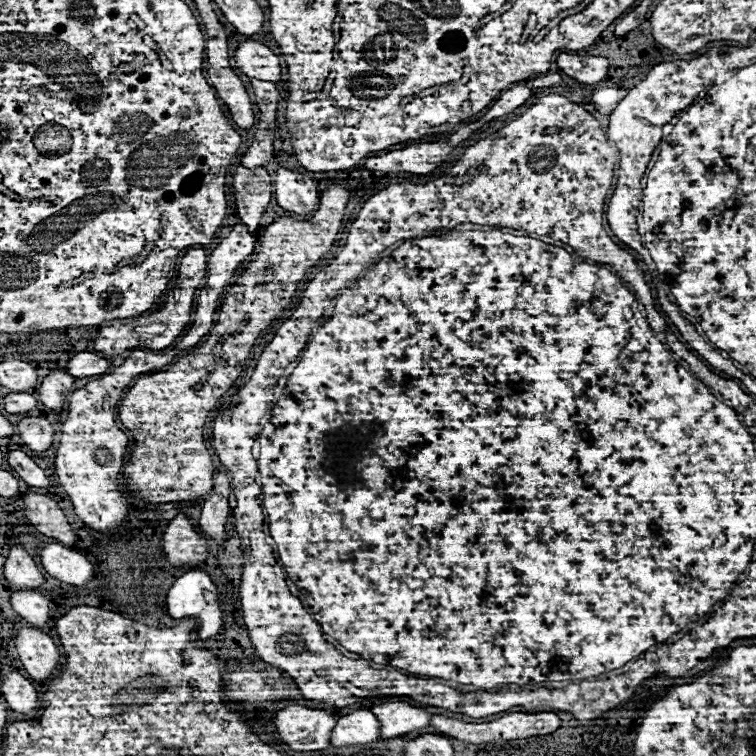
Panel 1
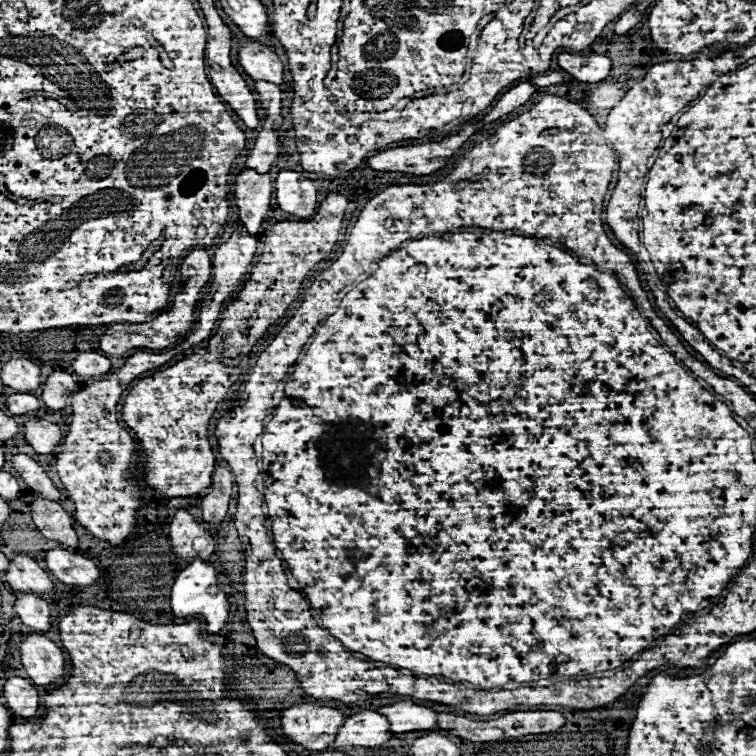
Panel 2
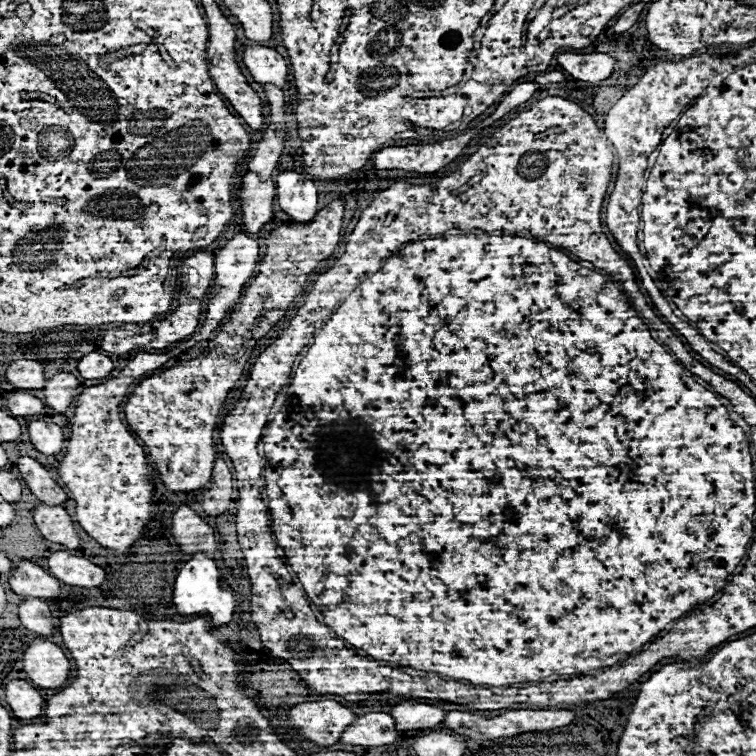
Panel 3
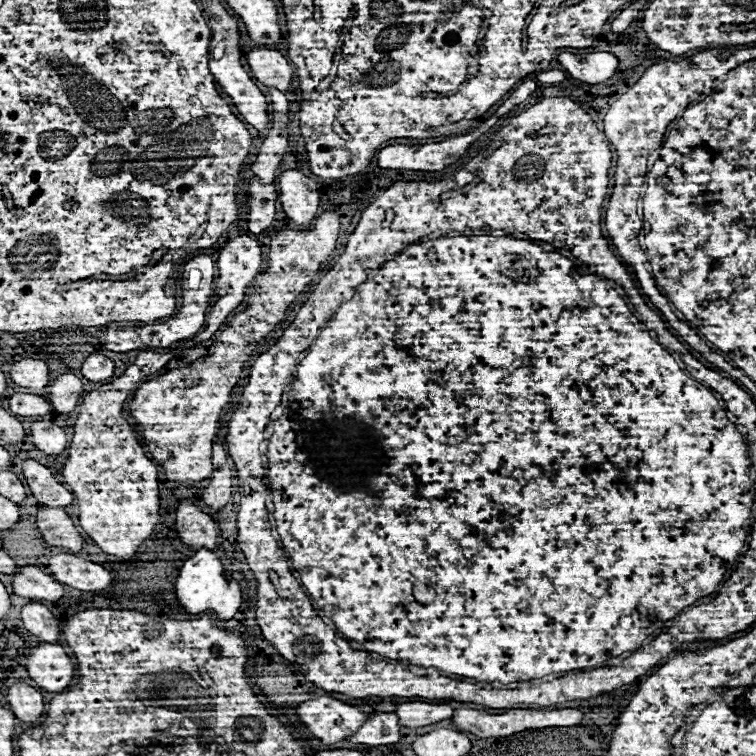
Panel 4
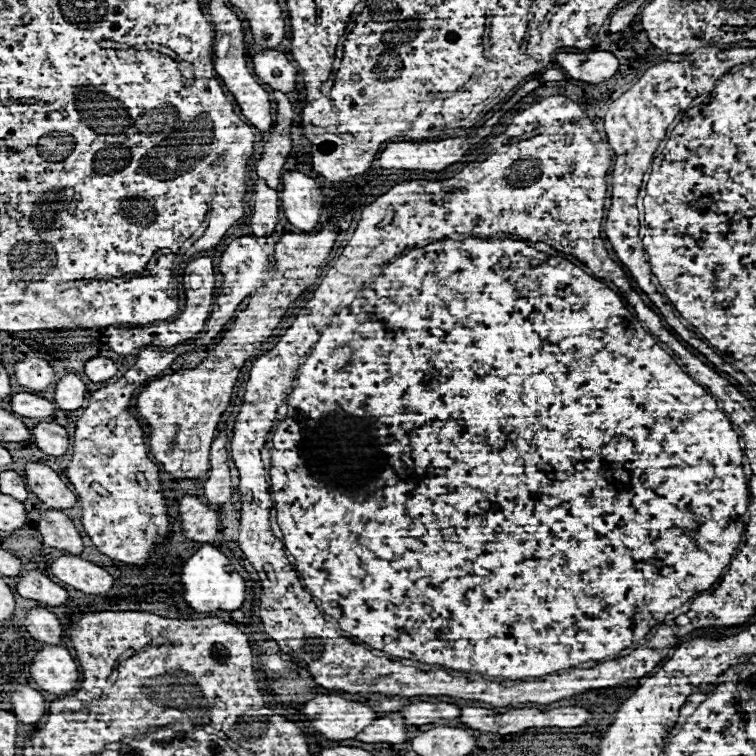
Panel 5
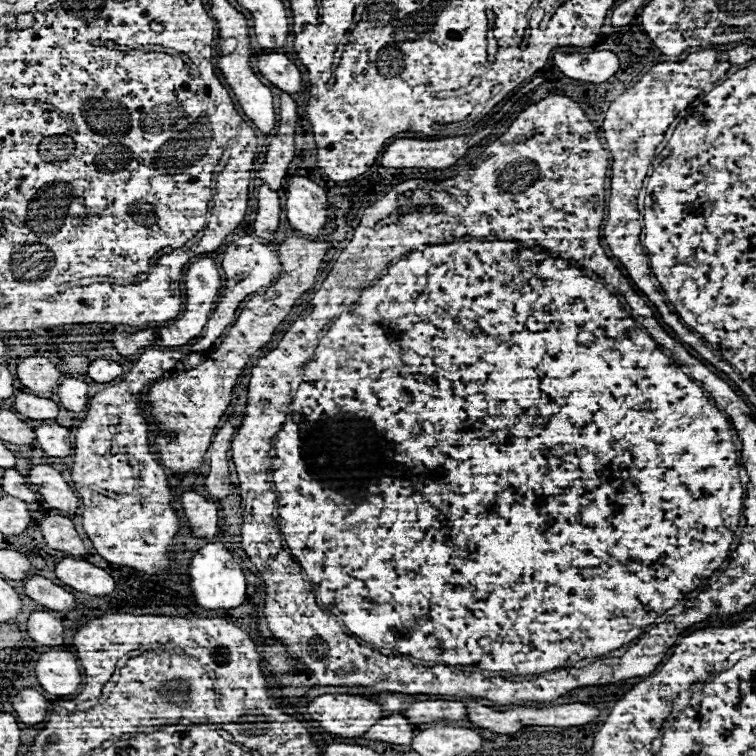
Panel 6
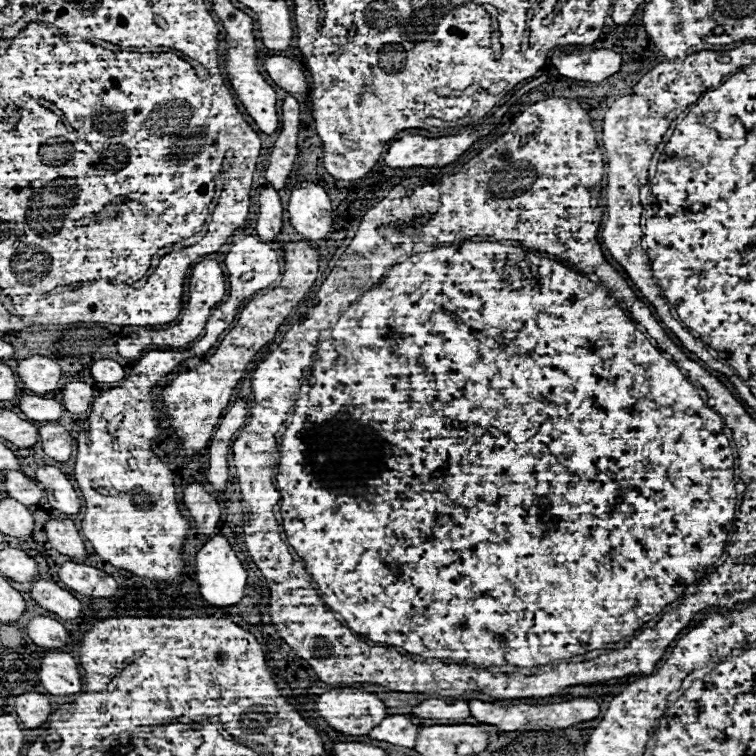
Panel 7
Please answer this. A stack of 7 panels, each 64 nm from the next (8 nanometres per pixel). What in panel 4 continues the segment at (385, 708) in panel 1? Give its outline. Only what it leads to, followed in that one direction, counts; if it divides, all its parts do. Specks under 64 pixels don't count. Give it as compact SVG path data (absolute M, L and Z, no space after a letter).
M406 702L396 708L396 716L400 726L406 728L422 728L430 724L438 724L452 716L452 708L448 704L428 704L428 702Z

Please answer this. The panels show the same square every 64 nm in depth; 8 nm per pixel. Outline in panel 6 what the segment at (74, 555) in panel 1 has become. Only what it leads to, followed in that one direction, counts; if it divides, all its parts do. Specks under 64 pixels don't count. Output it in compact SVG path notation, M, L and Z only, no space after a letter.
M72 556L62 558L56 564L54 572L64 584L72 586L78 592L90 594L90 596L112 594L114 586L116 586L114 578L106 570L102 570L102 568L98 568L86 560L72 558Z

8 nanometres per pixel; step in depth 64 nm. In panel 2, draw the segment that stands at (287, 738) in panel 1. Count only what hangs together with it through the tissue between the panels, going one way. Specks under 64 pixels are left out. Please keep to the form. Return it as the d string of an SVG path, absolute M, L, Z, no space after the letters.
M294 704L282 712L282 732L306 750L326 750L334 742L344 718L332 706Z

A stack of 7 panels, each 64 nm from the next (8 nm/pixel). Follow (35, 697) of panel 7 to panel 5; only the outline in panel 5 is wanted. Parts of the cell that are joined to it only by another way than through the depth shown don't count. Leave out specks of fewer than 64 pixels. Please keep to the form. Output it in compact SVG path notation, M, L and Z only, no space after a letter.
M20 686L18 690L14 690L10 702L12 702L12 712L24 724L36 724L46 712L46 702L42 694L30 686Z

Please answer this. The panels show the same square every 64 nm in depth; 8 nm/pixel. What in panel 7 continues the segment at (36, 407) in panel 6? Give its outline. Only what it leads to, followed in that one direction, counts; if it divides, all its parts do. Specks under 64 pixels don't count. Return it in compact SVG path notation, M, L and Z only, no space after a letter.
M26 394L26 396L20 396L18 408L30 420L36 420L36 422L56 422L60 418L62 410L64 410L64 404L56 402L54 398Z

